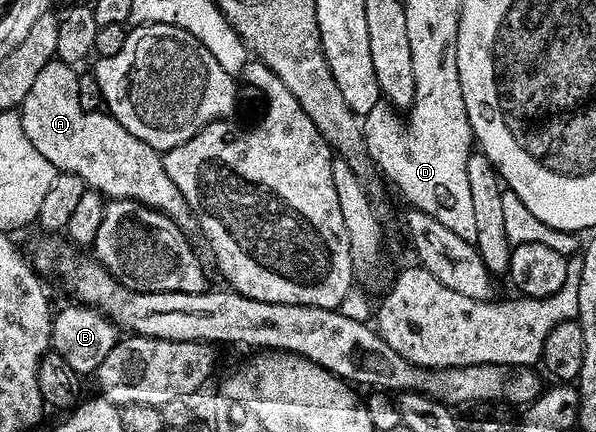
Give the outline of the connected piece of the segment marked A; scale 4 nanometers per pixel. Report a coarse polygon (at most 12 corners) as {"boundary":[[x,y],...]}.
{"boundary":[[41,67],[17,110],[58,172],[186,226],[160,150],[108,112],[86,113],[79,76]]}

